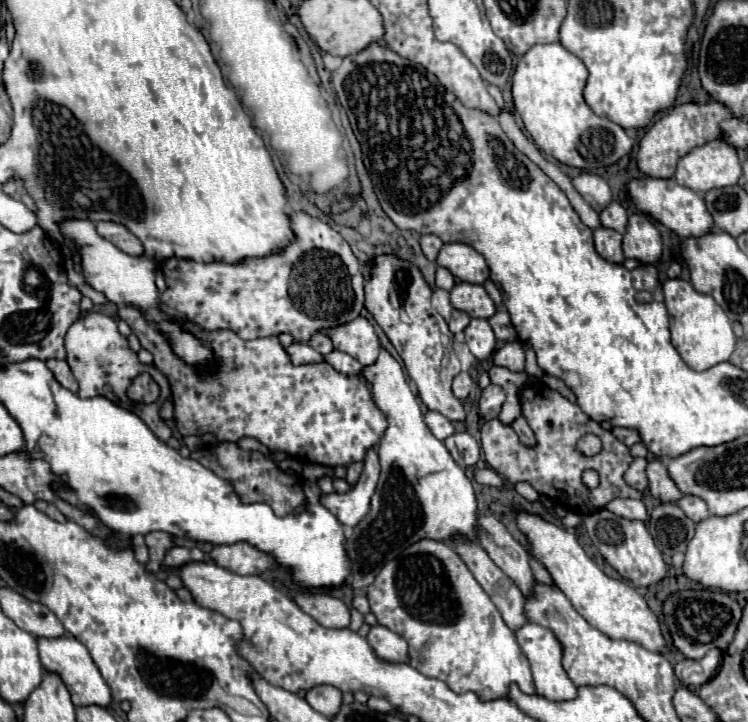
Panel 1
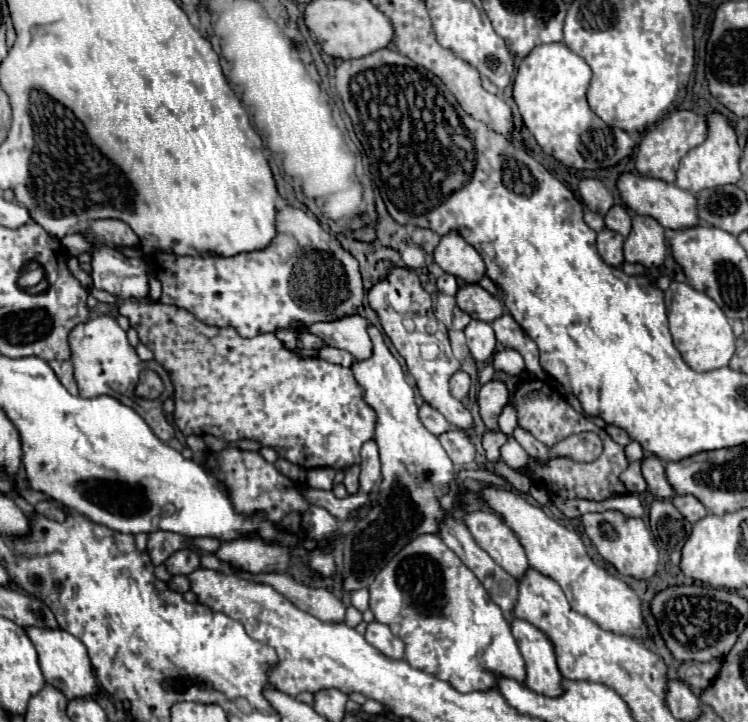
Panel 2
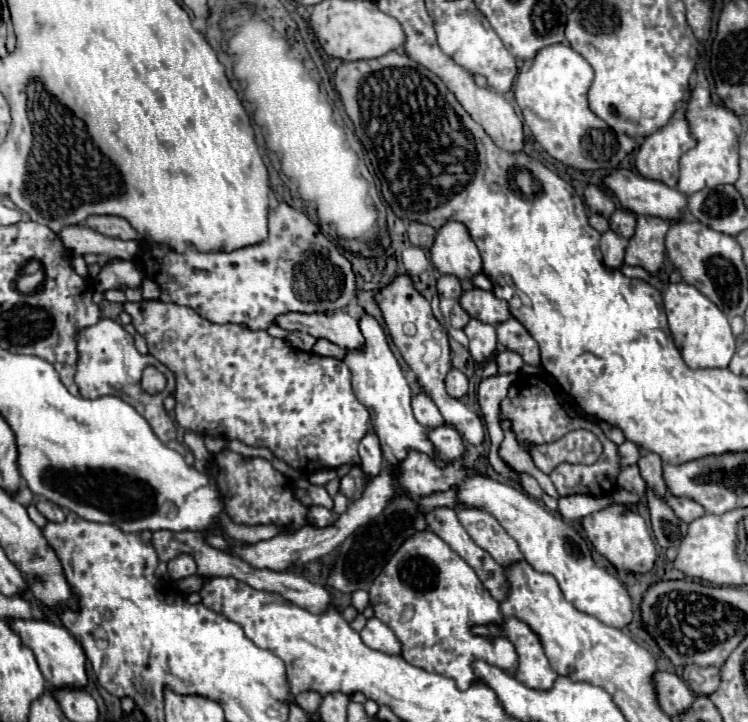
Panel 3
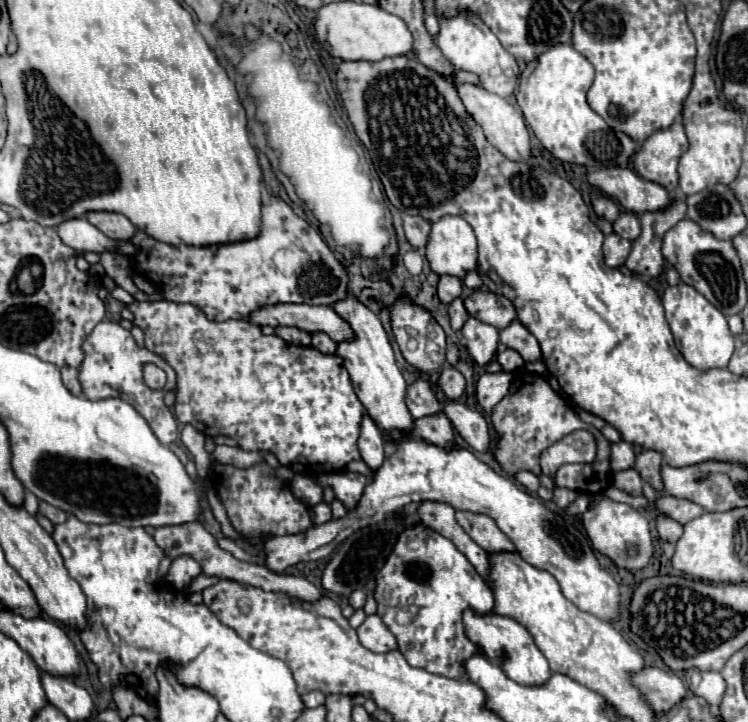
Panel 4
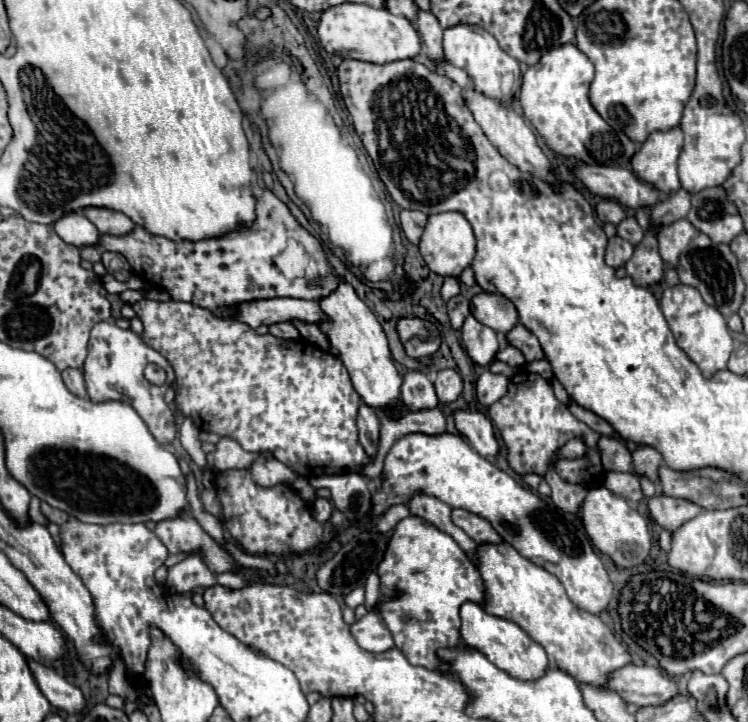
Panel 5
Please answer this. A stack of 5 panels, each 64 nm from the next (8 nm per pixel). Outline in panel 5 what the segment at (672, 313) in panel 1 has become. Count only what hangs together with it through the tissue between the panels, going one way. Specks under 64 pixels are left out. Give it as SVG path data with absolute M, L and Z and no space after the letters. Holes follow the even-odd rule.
M686 284L666 288L660 300L660 308L678 346L692 358L692 362L700 368L704 378L712 378L718 370L726 368L726 362L732 354L730 330L726 326L724 316L716 308L708 306L696 288Z

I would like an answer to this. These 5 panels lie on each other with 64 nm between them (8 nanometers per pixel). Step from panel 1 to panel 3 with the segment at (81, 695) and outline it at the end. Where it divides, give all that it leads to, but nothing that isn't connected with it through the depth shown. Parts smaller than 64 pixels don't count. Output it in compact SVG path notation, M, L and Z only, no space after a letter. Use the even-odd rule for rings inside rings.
M8 620L8 624L20 636L22 644L34 652L36 662L48 684L82 688L88 682L84 650L64 626L52 624L48 620Z

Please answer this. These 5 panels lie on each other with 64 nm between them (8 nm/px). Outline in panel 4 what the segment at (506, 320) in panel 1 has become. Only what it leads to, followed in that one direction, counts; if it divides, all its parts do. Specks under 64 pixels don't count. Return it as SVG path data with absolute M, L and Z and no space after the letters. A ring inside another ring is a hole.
M514 320L508 328L500 330L500 342L516 350L524 358L524 362L536 362L542 358L538 340L518 320Z

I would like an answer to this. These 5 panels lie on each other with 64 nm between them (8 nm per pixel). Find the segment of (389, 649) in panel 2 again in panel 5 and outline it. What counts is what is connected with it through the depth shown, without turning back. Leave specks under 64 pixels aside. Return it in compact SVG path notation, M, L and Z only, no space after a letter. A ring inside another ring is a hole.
M374 610L362 616L360 620L356 620L350 626L350 632L354 640L358 642L358 646L368 652L384 652L394 646L392 634L388 632L386 624L382 624L380 616Z

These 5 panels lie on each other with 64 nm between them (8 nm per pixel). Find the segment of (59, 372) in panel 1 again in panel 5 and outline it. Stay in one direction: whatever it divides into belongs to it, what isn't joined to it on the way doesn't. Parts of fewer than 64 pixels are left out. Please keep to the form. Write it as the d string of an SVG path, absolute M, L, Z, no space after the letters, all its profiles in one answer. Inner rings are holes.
M66 368L66 370L62 372L62 378L64 378L64 384L66 384L66 388L68 388L72 394L76 394L76 396L80 396L80 398L84 398L84 396L86 396L84 376L82 376L82 372L80 372L80 370Z

